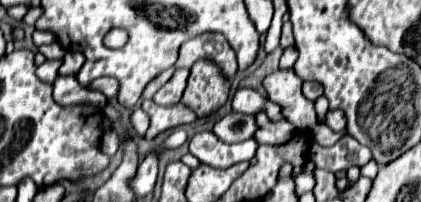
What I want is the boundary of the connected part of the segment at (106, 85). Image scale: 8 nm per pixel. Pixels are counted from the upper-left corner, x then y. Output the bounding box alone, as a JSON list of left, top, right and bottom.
[87,77,117,99]

